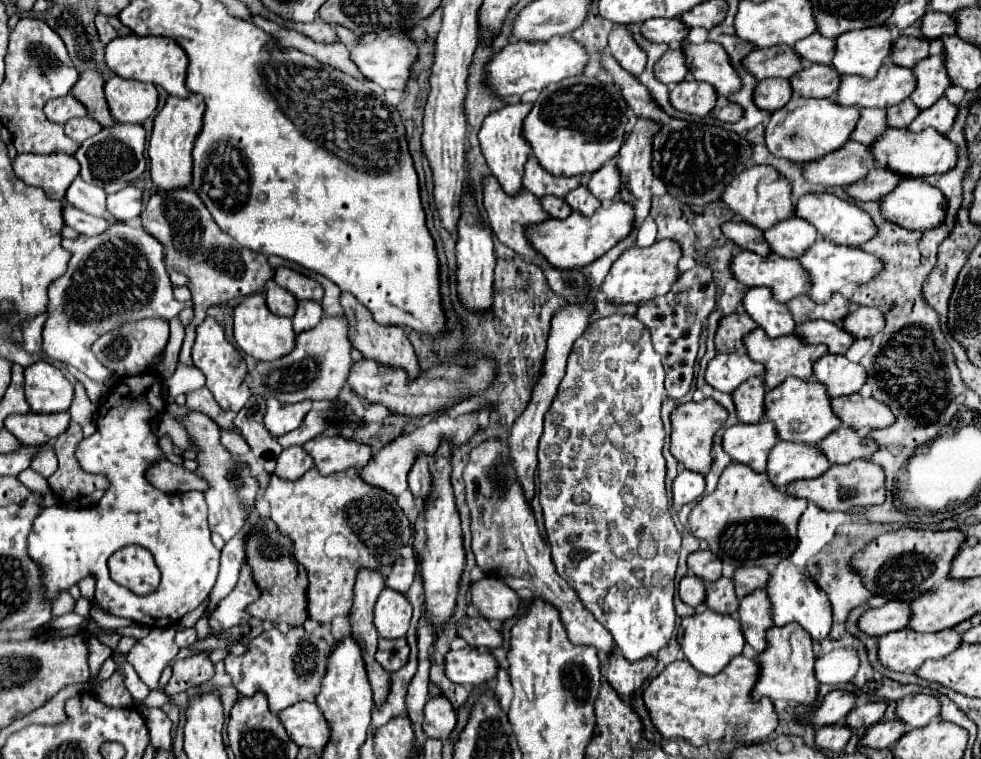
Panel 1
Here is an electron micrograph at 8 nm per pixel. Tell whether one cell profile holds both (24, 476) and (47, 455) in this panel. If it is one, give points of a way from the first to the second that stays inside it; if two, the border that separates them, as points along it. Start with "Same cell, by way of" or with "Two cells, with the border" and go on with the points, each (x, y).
Two cells, with the border (31, 466), (31, 469), (34, 469), (37, 473), (39, 473), (39, 475), (41, 475), (41, 477), (44, 477), (46, 480), (49, 480)

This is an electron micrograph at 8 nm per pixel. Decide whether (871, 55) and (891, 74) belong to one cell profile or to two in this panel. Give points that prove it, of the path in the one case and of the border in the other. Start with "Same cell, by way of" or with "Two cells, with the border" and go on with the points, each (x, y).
Two cells, with the border (842, 76), (858, 75), (867, 79), (874, 79), (875, 75), (878, 75), (879, 67), (882, 67), (882, 64), (886, 62), (886, 58), (889, 57)

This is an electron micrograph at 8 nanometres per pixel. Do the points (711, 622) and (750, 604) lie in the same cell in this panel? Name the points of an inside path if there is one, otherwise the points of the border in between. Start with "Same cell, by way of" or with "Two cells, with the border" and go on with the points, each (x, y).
Two cells, with the border (736, 615), (739, 620), (739, 623), (741, 624), (741, 631), (743, 632), (746, 643)

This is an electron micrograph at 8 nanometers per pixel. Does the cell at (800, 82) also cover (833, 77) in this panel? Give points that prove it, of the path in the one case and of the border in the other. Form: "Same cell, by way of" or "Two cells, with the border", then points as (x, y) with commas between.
Same cell, by way of (816, 82)

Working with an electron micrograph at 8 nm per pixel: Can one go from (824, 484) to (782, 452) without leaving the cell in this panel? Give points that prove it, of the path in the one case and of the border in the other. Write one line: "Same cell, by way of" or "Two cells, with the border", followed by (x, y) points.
Two cells, with the border (786, 487), (793, 481), (814, 479), (825, 473), (830, 465)

